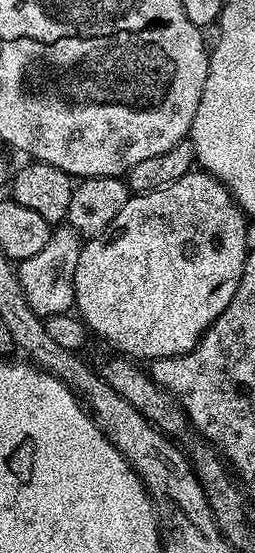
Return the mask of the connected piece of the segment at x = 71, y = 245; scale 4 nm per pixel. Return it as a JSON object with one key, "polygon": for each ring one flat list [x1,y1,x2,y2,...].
{"polygon":[[61,224,50,233,47,245,16,267,27,304,41,318,68,314,75,306,75,267,79,264,83,239,67,224]]}

